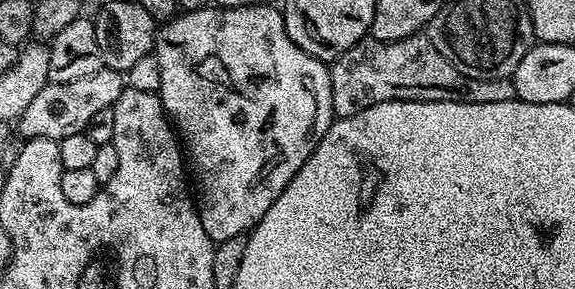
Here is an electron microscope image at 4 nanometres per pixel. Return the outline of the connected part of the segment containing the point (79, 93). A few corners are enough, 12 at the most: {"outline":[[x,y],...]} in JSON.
{"outline":[[125,74],[53,81],[18,118],[21,138],[83,133],[118,103]]}

